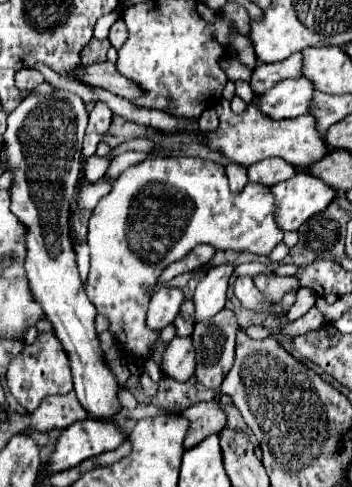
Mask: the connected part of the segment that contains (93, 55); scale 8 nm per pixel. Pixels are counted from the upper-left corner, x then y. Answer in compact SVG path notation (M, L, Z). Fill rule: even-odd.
M92 38L86 48L82 50L82 66L92 66L96 62L106 62L106 52L108 52L110 44L106 44L104 40Z

